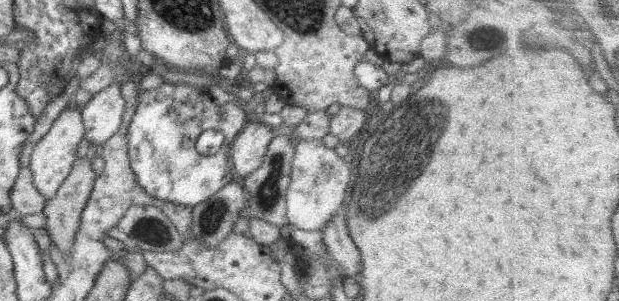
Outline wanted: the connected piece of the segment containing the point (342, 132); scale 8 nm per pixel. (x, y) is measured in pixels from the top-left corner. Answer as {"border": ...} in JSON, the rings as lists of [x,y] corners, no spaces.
{"border":[[[339,107],[331,116],[329,133],[338,137],[341,143],[348,144],[358,129],[367,127],[373,121],[374,117],[368,111]]]}

